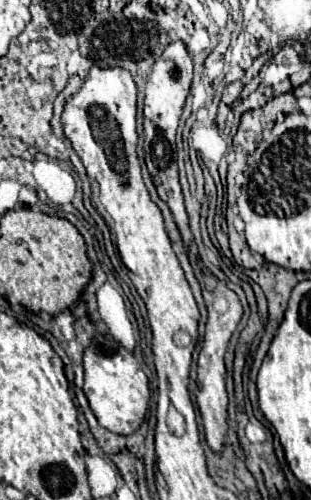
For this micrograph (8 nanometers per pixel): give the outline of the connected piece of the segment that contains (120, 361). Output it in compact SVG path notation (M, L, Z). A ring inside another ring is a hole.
M97 334L91 346L83 354L85 366L85 396L89 400L95 418L105 426L109 432L115 434L133 434L145 420L149 408L149 380L141 370L135 356L125 350L113 336Z

